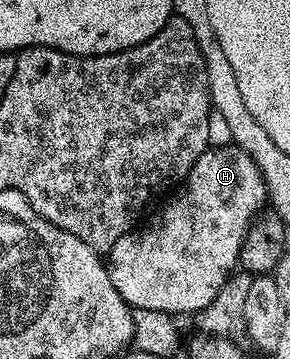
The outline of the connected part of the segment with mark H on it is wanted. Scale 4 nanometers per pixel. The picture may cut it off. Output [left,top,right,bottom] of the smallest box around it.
[106,146,268,314]

